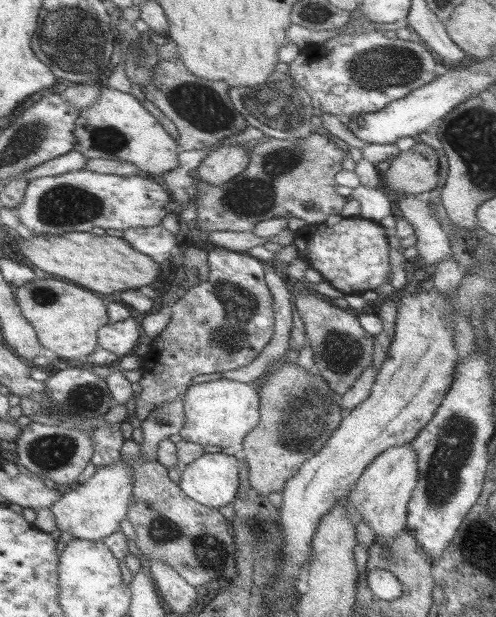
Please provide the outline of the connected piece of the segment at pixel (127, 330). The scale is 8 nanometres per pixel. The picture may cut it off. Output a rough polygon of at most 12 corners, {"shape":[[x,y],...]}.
{"shape":[[130,316],[96,332],[98,348],[120,357],[140,341]]}

